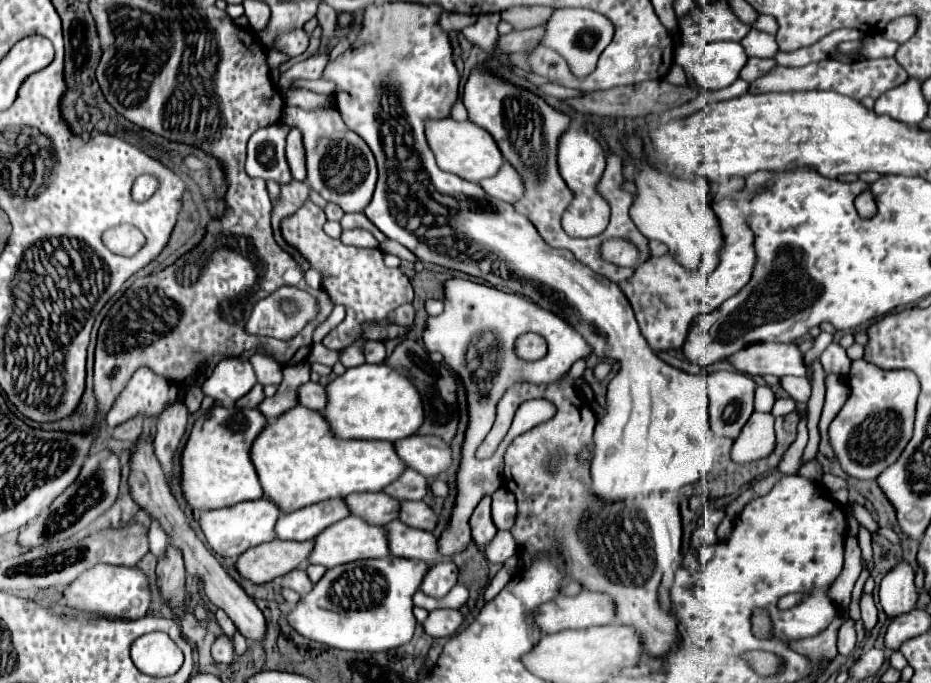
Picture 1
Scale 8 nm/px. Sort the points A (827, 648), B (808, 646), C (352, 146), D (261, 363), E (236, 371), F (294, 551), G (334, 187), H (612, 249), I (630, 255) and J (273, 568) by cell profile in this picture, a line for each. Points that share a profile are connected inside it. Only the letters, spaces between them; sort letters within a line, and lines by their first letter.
A B
C G
D
E
F J
H I

